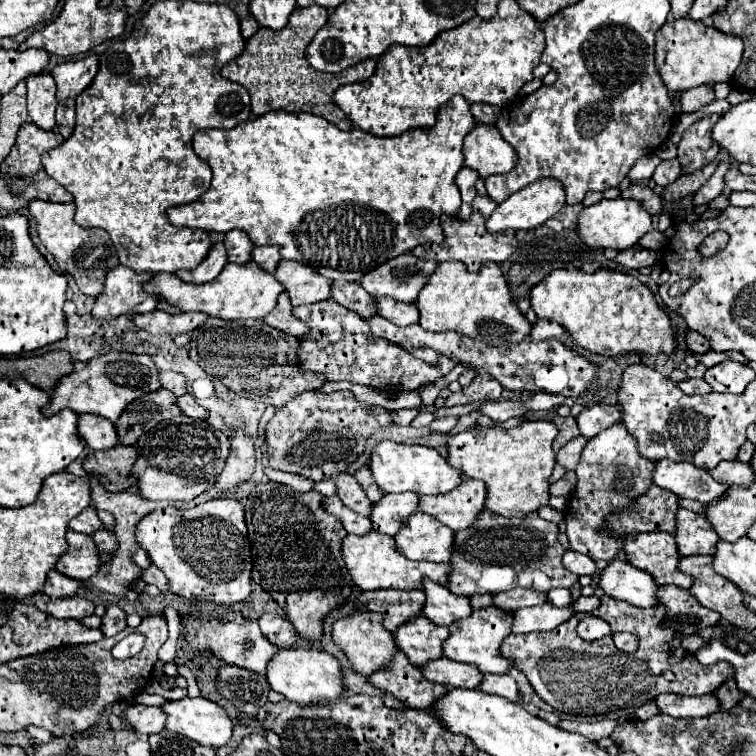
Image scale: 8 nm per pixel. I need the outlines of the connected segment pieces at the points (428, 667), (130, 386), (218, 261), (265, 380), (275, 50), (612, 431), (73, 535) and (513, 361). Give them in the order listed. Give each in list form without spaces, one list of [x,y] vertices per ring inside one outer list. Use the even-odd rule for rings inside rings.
[[[448,657],[432,659],[420,667],[428,681],[440,683],[444,687],[468,687],[476,689],[480,685],[480,671],[468,663],[456,663]]]
[[[110,351],[86,363],[78,363],[70,375],[62,377],[56,383],[56,389],[50,395],[48,407],[42,407],[40,411],[42,415],[50,417],[62,409],[72,409],[78,415],[92,413],[92,415],[100,415],[104,419],[116,421],[124,411],[124,407],[132,403],[132,399],[156,389],[160,389],[158,369],[152,363],[152,359],[148,359],[148,355],[128,355],[120,351]]]
[[[216,241],[210,247],[206,259],[200,263],[200,267],[196,267],[192,271],[178,271],[176,275],[182,281],[186,281],[186,283],[208,283],[208,281],[212,281],[224,269],[226,263],[228,263],[228,259],[226,259],[224,243],[222,241]]]
[[[208,317],[206,323],[192,331],[190,357],[230,391],[282,407],[296,395],[318,389],[324,383],[320,375],[300,375],[300,367],[296,367],[298,345],[300,339],[284,335],[282,331],[268,327],[264,321],[224,321]]]
[[[312,5],[306,9],[298,7],[290,13],[288,25],[282,31],[272,31],[272,29],[260,27],[246,41],[242,55],[222,67],[222,71],[220,71],[222,77],[226,77],[234,83],[240,83],[242,87],[248,89],[254,115],[264,115],[264,113],[276,111],[276,109],[308,111],[308,113],[324,117],[326,121],[336,125],[340,131],[350,131],[352,123],[332,103],[332,93],[340,85],[368,79],[374,73],[376,61],[374,59],[360,61],[360,63],[348,67],[344,73],[320,73],[320,71],[312,69],[310,63],[306,61],[304,51],[306,51],[308,43],[312,41],[312,37],[316,35],[316,31],[322,27],[322,23],[326,23],[326,19],[328,19],[328,9],[324,9],[320,5]]]
[[[622,423],[610,425],[606,431],[600,431],[600,435],[588,439],[576,467],[578,483],[564,515],[566,537],[572,551],[584,553],[594,561],[612,561],[616,557],[618,543],[614,537],[598,531],[600,523],[604,523],[606,515],[624,507],[624,503],[630,503],[632,499],[644,495],[644,491],[652,485],[652,467],[654,463],[650,459],[638,455],[636,439],[628,435]]]
[[[68,529],[66,543],[68,543],[68,551],[58,559],[56,571],[60,571],[66,577],[72,577],[76,581],[90,579],[100,567],[98,549],[92,543],[92,537],[80,535],[80,533]]]
[[[378,315],[366,319],[374,337],[386,339],[408,353],[412,353],[418,347],[430,347],[440,355],[446,355],[448,359],[456,361],[458,365],[470,365],[474,367],[476,373],[488,373],[504,389],[510,391],[544,391],[544,393],[556,393],[564,397],[578,397],[588,389],[588,385],[596,377],[596,365],[592,365],[582,353],[576,353],[572,349],[566,349],[560,341],[548,339],[548,341],[532,341],[524,339],[514,345],[504,345],[504,347],[490,347],[480,343],[478,339],[464,339],[464,335],[456,333],[432,333],[424,331],[420,325],[408,325],[408,327],[396,327],[394,323],[388,323],[388,319],[382,319]]]

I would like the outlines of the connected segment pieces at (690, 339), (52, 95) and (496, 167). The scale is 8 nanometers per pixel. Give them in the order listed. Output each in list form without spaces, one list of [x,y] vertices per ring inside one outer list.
[[[686,331],[686,347],[696,355],[704,355],[710,349],[708,339],[704,339],[702,335],[696,335],[696,331]]]
[[[38,73],[30,75],[26,79],[28,85],[28,113],[30,119],[46,131],[52,131],[56,127],[54,111],[58,105],[56,99],[56,83],[50,73]]]
[[[476,123],[474,129],[464,137],[464,165],[476,169],[480,177],[512,171],[516,165],[516,153],[502,139],[494,125]]]

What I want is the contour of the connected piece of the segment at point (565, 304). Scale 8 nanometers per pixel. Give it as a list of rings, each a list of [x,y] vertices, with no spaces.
[[[600,269],[592,275],[584,271],[552,271],[530,289],[530,305],[538,319],[562,325],[580,349],[616,357],[624,353],[672,353],[674,333],[668,313],[656,303],[654,295],[636,277]]]

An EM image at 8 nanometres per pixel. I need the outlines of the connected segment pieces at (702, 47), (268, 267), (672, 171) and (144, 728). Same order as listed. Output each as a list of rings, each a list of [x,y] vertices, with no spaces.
[[[690,17],[674,19],[656,33],[656,69],[672,97],[698,85],[730,81],[740,65],[742,51],[744,45],[736,35],[724,35],[714,27],[706,27],[702,21],[692,21]]]
[[[272,245],[254,247],[252,253],[250,253],[250,257],[252,257],[252,261],[254,261],[260,269],[272,273],[272,271],[276,269],[276,263],[280,261],[280,247],[272,247]]]
[[[670,159],[670,161],[662,161],[662,163],[656,167],[652,179],[656,181],[656,185],[666,187],[666,185],[674,183],[680,175],[682,175],[682,169],[680,169],[678,159]]]
[[[132,705],[124,711],[124,715],[136,735],[152,735],[164,729],[164,711],[160,711],[160,707]]]

